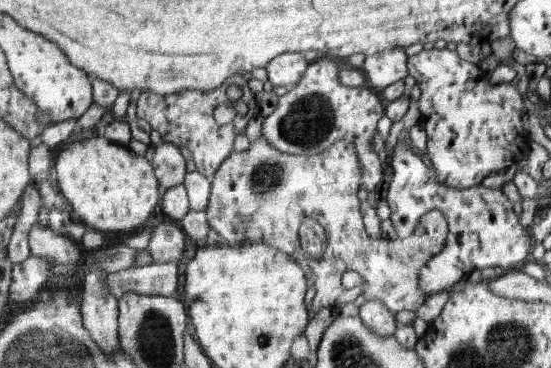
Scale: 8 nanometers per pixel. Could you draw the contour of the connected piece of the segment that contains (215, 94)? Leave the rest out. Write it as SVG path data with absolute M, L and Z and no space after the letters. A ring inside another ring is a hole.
M238 73L213 90L186 90L172 95L162 95L152 90L143 90L137 101L137 117L147 120L151 127L160 133L164 142L170 142L179 148L186 147L191 152L191 157L197 165L197 171L202 175L214 175L224 161L228 160L234 152L234 139L244 133L250 119L256 119L260 115L260 107L256 102L256 94L248 87ZM237 85L243 91L242 97L230 101L228 87ZM216 105L230 105L237 113L233 120L224 125L218 125L212 111L216 111Z

